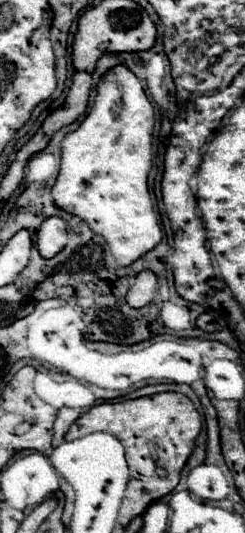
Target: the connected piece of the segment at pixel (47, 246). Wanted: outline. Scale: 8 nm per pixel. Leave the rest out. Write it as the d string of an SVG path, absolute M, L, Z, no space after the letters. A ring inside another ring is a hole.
M48 217L38 231L38 251L42 257L54 257L66 245L66 223L60 217Z

